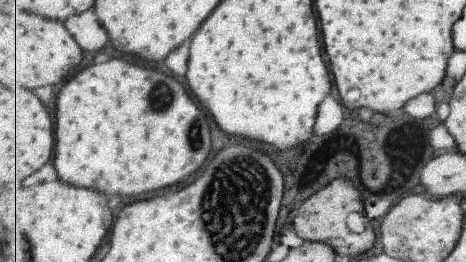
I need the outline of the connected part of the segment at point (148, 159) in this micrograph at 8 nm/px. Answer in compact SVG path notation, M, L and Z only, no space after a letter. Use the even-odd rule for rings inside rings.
M111 59L111 61L103 63L103 65L91 65L85 71L81 71L79 75L75 75L65 87L62 87L61 93L58 92L56 97L57 147L52 164L56 170L57 177L61 181L67 181L70 186L77 185L79 188L97 189L97 192L101 192L109 197L139 197L143 193L151 193L151 191L157 191L157 189L171 187L171 185L187 181L193 173L197 173L203 167L203 163L211 155L211 129L209 129L209 121L207 121L205 113L199 111L197 103L193 101L189 91L183 87L183 83L177 81L175 77L163 75L159 71L153 71L153 69L145 69L141 65L135 65L133 61Z

